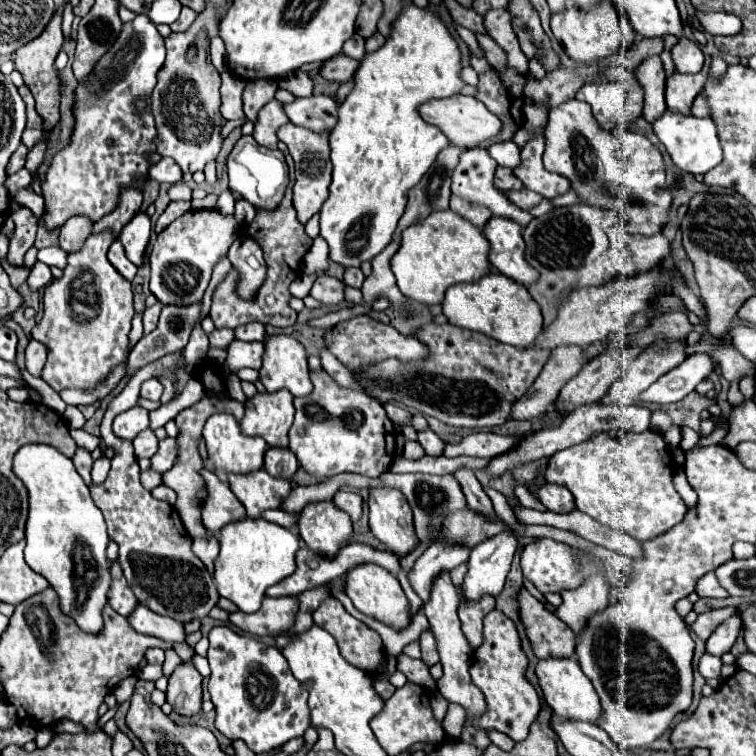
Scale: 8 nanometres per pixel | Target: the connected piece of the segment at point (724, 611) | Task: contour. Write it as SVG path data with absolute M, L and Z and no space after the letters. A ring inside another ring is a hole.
M731 606L719 608L719 610L709 610L709 612L699 614L697 620L691 624L691 628L697 632L697 636L699 636L701 640L707 640L707 638L711 636L711 632L713 632L719 624L723 624L727 618L731 618L731 616L735 616L735 614L737 614L737 608L731 608Z

